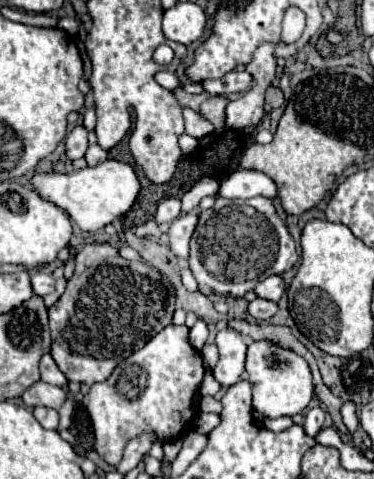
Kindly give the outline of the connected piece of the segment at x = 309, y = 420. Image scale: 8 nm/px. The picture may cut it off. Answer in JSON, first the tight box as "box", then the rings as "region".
{"box":[303,406,325,436],"region":[[[319,406],[317,408],[309,408],[307,414],[305,414],[303,430],[307,430],[307,436],[315,436],[323,428],[323,422],[325,422],[325,412]]]}

